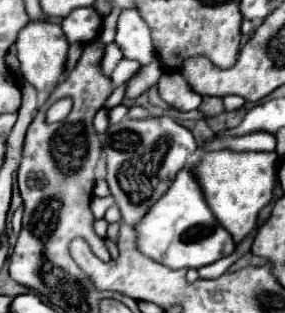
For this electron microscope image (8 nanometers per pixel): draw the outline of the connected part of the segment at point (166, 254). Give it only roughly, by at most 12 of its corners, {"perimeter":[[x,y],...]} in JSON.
{"perimeter":[[182,169],[134,227],[136,247],[198,269],[236,243]]}

